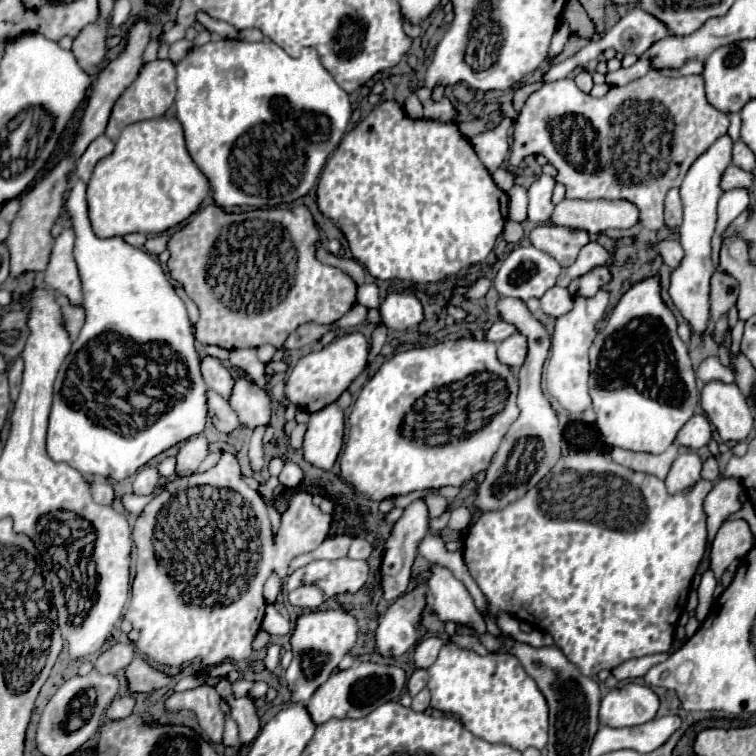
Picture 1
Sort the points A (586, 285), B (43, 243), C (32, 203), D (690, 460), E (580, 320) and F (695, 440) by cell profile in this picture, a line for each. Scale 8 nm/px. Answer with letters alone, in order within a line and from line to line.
A
B C
D
E
F

